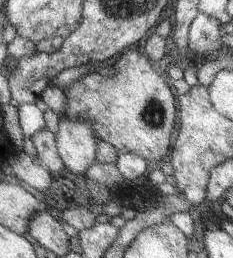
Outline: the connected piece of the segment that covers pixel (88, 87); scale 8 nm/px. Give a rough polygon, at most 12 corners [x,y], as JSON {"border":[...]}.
{"border":[[149,55],[63,89],[65,115],[153,167],[169,153],[175,91]]}

